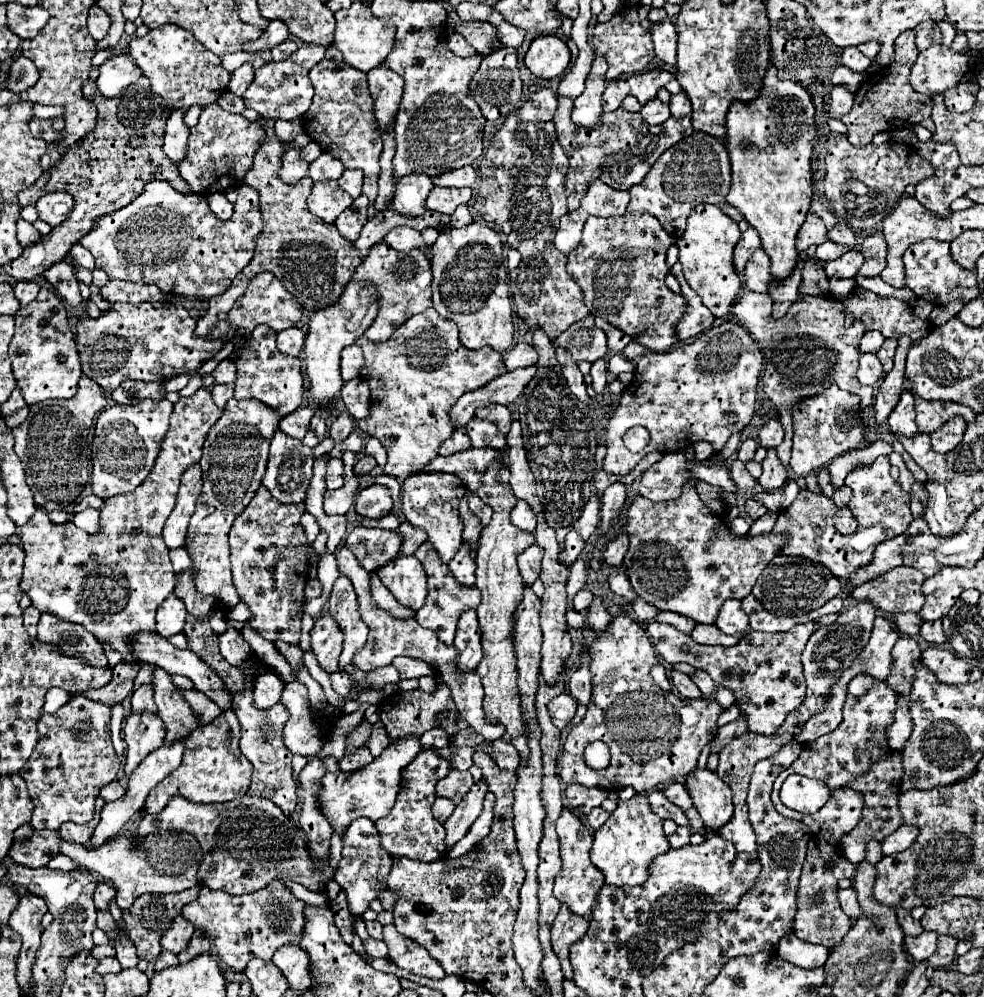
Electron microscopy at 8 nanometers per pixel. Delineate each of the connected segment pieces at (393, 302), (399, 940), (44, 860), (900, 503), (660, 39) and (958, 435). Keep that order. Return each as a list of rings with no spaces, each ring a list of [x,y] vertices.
[[[384,242],[374,244],[374,248],[368,250],[368,256],[364,258],[364,262],[356,268],[354,282],[366,280],[372,282],[378,294],[378,316],[374,318],[374,322],[370,324],[370,328],[366,328],[364,336],[372,342],[384,342],[388,340],[394,330],[404,324],[406,318],[424,312],[426,308],[432,308],[432,268],[430,268],[430,260],[426,256],[426,252],[422,250],[414,250],[414,252],[398,252],[392,250],[390,246],[386,246]]]
[[[386,924],[384,926],[384,940],[388,944],[388,958],[418,976],[426,976],[426,978],[442,978],[446,976],[444,968],[426,952],[426,948],[422,948],[420,944],[414,944],[414,940],[402,936],[394,924]]]
[[[40,830],[30,840],[16,842],[10,848],[10,858],[16,864],[24,864],[30,868],[42,868],[44,864],[48,864],[48,860],[54,854],[58,854],[58,842],[60,842],[58,832]]]
[[[881,455],[868,466],[856,466],[846,476],[846,486],[850,486],[852,492],[857,492],[851,500],[851,511],[855,517],[861,517],[858,518],[858,530],[850,536],[842,536],[834,528],[836,504],[832,502],[832,498],[824,496],[822,492],[812,492],[808,488],[802,488],[798,492],[798,498],[788,508],[780,510],[782,513],[778,515],[776,524],[772,528],[774,534],[778,532],[786,534],[786,544],[780,548],[780,554],[814,560],[830,568],[830,572],[834,572],[838,580],[846,582],[852,572],[866,566],[866,562],[874,558],[874,548],[880,542],[902,534],[912,522],[910,494],[898,486],[898,482],[890,474],[890,468],[889,457]]]
[[[664,18],[658,24],[652,24],[650,28],[652,38],[654,38],[654,48],[656,48],[656,56],[658,60],[674,66],[676,62],[676,30],[670,18]]]
[[[952,418],[950,422],[946,422],[942,428],[938,428],[930,438],[932,438],[932,448],[934,452],[946,454],[950,450],[954,450],[960,442],[962,442],[962,434],[966,430],[966,424],[962,418]]]

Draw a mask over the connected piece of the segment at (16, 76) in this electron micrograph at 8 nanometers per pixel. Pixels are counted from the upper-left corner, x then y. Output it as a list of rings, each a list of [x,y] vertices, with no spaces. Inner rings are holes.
[[[24,56],[12,60],[8,76],[6,76],[6,90],[20,94],[38,82],[38,68]]]

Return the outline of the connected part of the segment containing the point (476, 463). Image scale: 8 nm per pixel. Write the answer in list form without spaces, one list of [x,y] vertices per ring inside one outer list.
[[[468,448],[452,456],[436,456],[430,464],[422,466],[422,472],[450,472],[458,476],[472,492],[482,486],[482,476],[490,462],[502,460],[504,452],[494,448]]]

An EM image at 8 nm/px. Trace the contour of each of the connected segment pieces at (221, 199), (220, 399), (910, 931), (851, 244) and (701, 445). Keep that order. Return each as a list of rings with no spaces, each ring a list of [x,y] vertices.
[[[214,192],[214,194],[208,194],[206,196],[212,212],[220,218],[220,220],[230,220],[232,216],[232,204],[226,200],[224,192]]]
[[[214,384],[212,390],[210,390],[214,404],[218,408],[224,408],[224,404],[232,398],[232,392],[234,392],[234,384]]]
[[[898,908],[896,912],[898,912],[898,924],[902,926],[904,934],[908,934],[908,936],[916,936],[916,934],[922,934],[922,932],[924,932],[924,928],[920,926],[920,922],[918,922],[918,920],[914,920],[914,918],[910,916],[910,912],[908,912],[908,910]]]
[[[836,224],[836,226],[828,232],[828,238],[830,238],[832,242],[846,244],[850,250],[856,248],[856,236],[854,236],[854,232],[852,232],[846,224]]]
[[[696,442],[690,448],[694,450],[694,454],[696,454],[698,460],[708,460],[714,454],[714,448],[712,448],[710,442]]]

